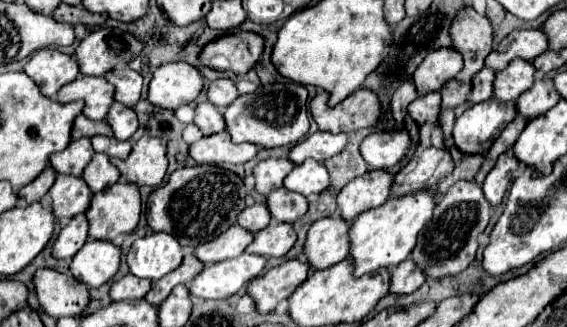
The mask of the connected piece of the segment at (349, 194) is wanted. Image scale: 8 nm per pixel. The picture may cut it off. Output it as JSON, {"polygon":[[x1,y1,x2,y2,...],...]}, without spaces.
{"polygon":[[384,170,366,172,352,182,348,182,336,198,336,204,340,208,340,216,346,222,356,220,360,212,366,212,370,208,376,208,388,200,392,184,392,174,386,174]]}

